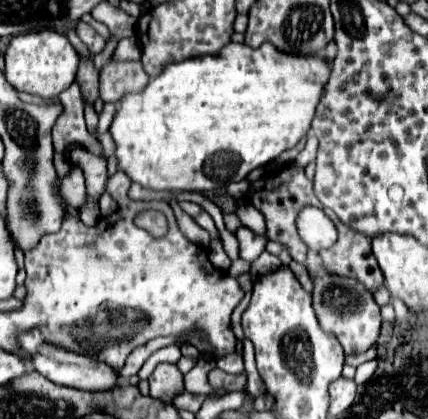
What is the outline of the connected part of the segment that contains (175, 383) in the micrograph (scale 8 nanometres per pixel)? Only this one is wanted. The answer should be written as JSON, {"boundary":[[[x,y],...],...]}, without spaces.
{"boundary":[[[162,363],[150,375],[150,395],[164,403],[172,403],[184,391],[184,377],[172,363]]]}

